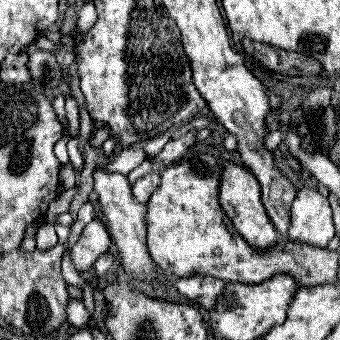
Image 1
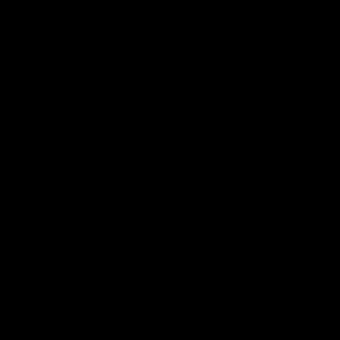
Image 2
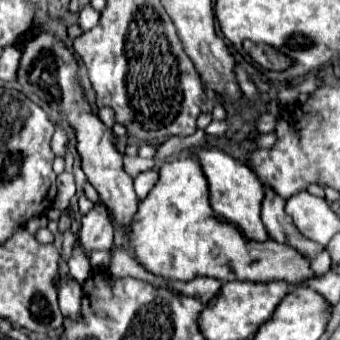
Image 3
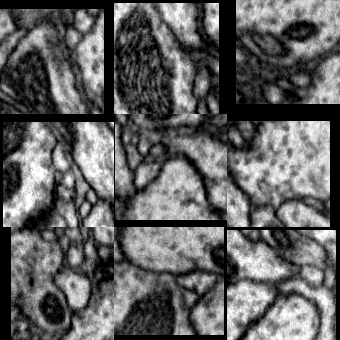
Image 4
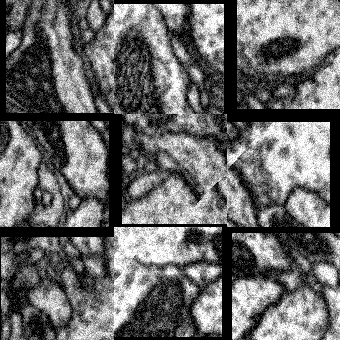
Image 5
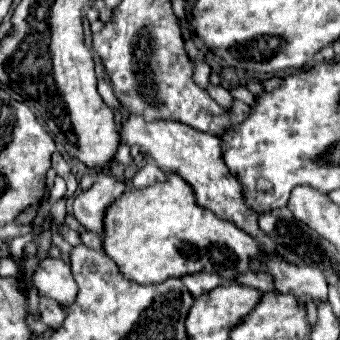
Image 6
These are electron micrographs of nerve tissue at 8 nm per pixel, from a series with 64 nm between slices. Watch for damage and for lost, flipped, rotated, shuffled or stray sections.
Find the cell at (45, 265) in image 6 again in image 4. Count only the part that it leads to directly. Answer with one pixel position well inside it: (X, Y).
(77, 287)

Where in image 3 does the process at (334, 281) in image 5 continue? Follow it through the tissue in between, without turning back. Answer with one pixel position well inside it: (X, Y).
(321, 267)

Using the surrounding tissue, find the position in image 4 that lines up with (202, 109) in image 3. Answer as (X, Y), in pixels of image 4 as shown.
(193, 112)

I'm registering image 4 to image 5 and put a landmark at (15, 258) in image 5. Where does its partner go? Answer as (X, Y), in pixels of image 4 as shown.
(33, 239)

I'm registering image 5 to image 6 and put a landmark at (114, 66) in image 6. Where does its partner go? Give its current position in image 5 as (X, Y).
(111, 74)

